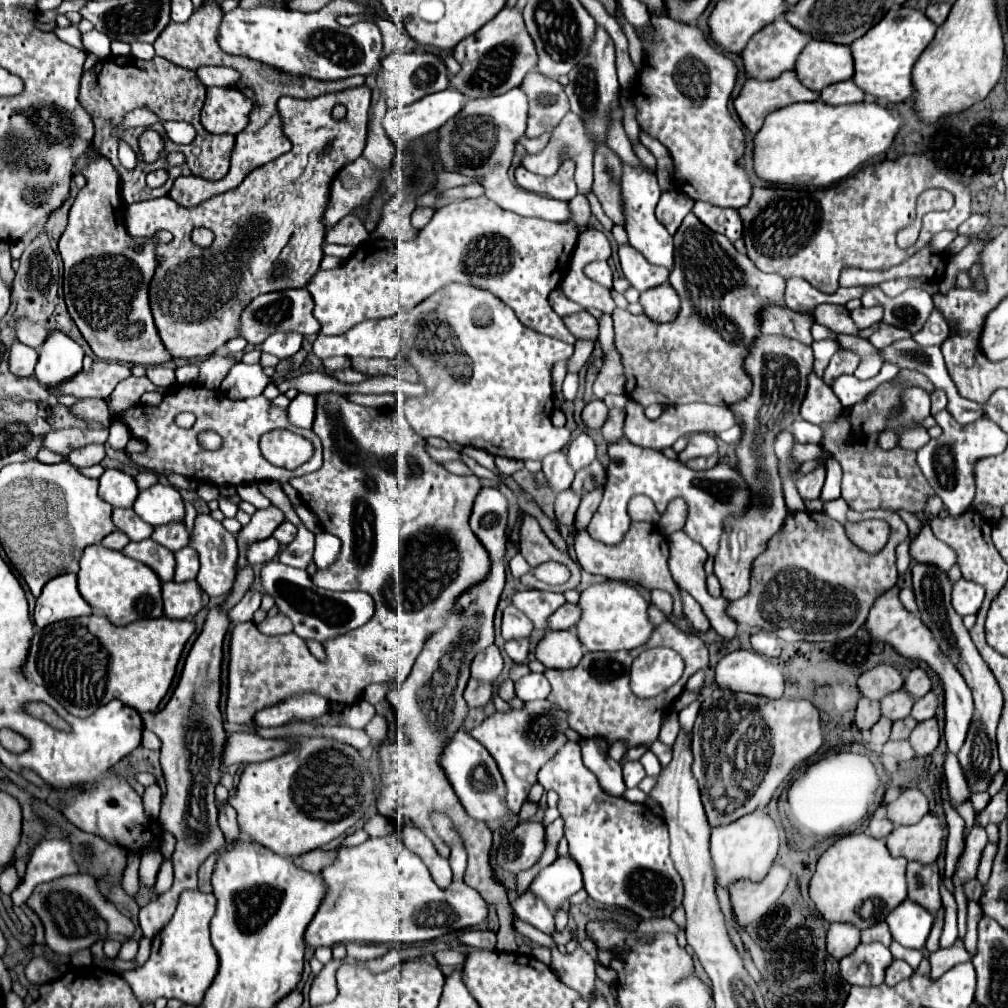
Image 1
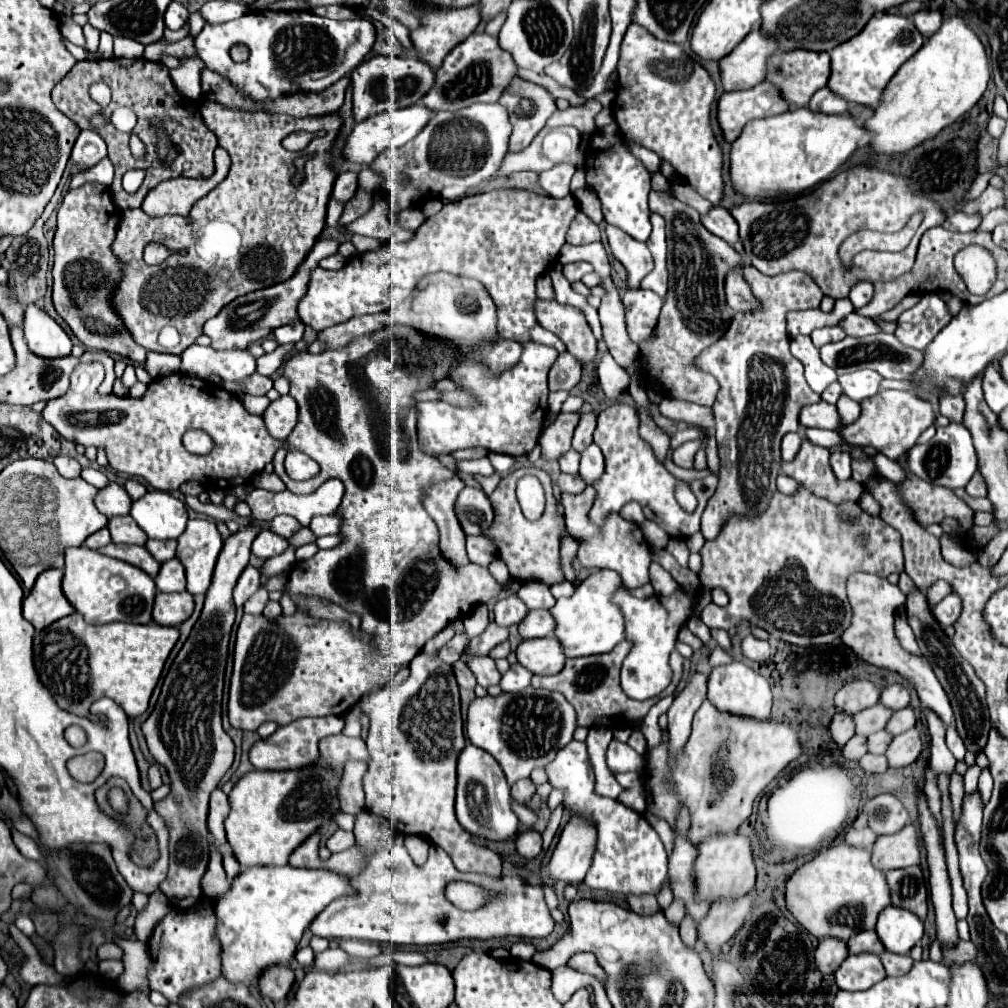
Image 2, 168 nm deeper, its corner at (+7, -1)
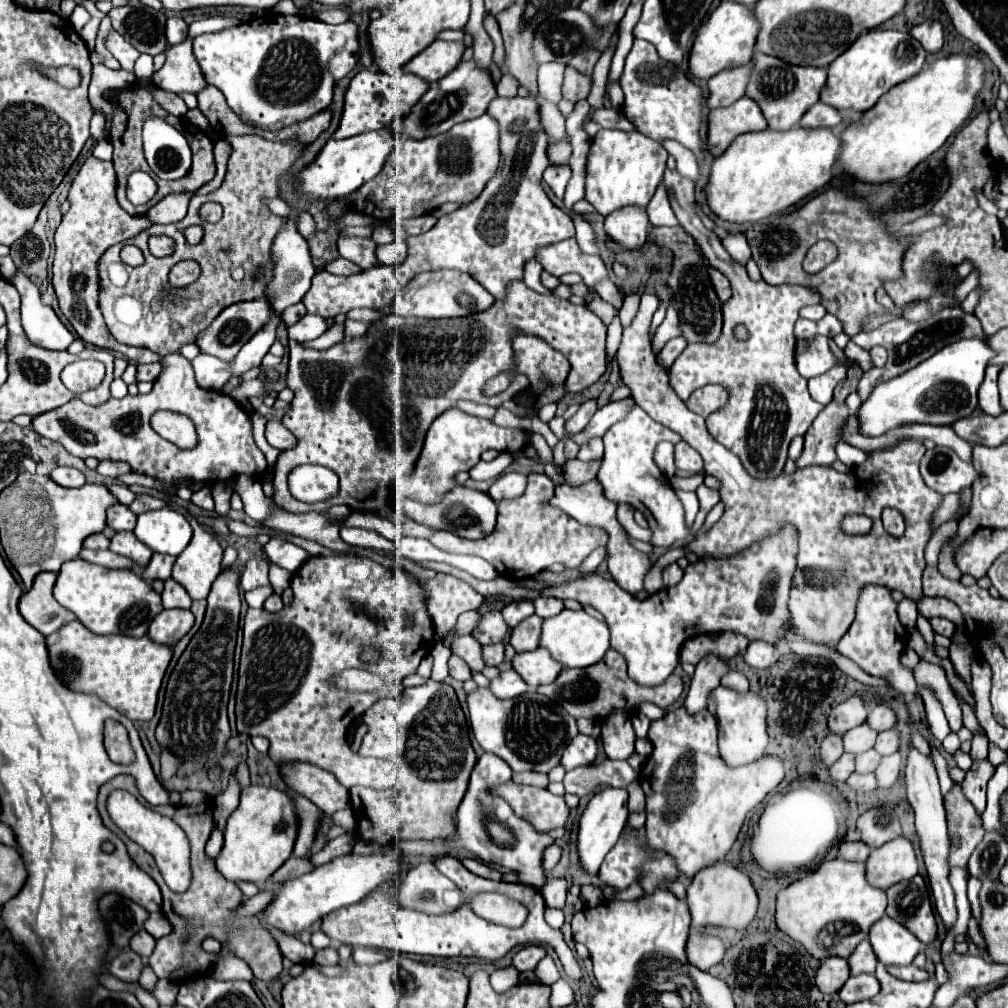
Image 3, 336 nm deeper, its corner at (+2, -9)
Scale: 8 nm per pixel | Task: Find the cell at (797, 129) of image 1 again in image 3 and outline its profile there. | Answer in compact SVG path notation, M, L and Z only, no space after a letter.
M789 129L789 131L751 131L739 135L729 149L713 161L711 179L707 185L707 199L709 207L715 215L731 223L757 223L769 215L781 213L787 207L799 203L807 195L823 189L839 167L839 153L841 153L841 139L831 129Z

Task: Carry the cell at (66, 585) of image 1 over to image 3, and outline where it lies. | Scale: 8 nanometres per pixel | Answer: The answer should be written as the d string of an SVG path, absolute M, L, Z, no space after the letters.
M39 573L33 587L21 597L19 611L23 619L45 637L75 619L71 611L61 607L53 597L57 573Z

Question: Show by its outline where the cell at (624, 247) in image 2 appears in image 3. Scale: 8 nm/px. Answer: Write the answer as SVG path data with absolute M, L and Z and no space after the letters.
M619 209L619 213L605 217L605 233L621 251L641 253L647 245L649 229L647 213L639 213L639 209Z

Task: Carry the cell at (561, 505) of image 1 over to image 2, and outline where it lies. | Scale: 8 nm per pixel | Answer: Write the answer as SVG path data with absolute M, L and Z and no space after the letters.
M560 473L558 485L560 485L560 491L564 491L564 493L580 493L586 487L586 483L582 481L580 475L578 477L570 477L568 473Z

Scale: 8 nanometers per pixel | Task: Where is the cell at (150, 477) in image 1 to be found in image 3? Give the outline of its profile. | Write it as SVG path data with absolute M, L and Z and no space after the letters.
M139 493L135 497L135 501L129 505L129 509L139 515L139 513L145 513L145 511L151 511L151 509L159 509L159 507L165 507L165 501L159 499L159 497L153 497L153 495L147 495L147 493Z

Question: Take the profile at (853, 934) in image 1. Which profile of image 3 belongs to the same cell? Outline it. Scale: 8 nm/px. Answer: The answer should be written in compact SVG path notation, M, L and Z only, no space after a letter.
M827 957L823 959L819 973L817 973L817 985L823 993L837 993L843 987L843 981L851 975L849 963L843 957Z

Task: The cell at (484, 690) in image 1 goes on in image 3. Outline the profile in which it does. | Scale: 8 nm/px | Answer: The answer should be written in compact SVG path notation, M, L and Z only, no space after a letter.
M451 655L449 659L449 675L457 681L467 681L471 679L471 669L467 669L467 663L461 657Z

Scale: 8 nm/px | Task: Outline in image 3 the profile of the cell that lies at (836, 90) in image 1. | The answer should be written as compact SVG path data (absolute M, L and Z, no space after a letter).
M819 101L803 115L801 127L811 127L811 129L815 129L815 127L831 127L833 129L835 125L839 125L839 121L841 121L841 113L835 107Z

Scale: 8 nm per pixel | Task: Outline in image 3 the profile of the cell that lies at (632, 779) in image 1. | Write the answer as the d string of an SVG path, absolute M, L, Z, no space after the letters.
M611 713L601 727L605 753L611 761L627 761L635 753L635 733L629 713Z

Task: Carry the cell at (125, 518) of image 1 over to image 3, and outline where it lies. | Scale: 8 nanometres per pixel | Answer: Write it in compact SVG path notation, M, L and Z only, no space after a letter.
M117 531L111 539L109 549L133 559L137 563L137 569L145 569L145 565L149 563L151 555L153 555L153 551L143 541L139 541L133 531Z

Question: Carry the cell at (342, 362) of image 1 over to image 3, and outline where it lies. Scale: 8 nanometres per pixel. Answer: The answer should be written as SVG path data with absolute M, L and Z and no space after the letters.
M346 319L345 321L345 336L349 337L361 337L367 333L368 325L351 319Z

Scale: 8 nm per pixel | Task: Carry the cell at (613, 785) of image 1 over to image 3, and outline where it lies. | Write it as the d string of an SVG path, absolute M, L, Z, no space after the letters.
M603 789L601 793L597 793L585 807L581 819L579 819L579 837L577 837L577 853L579 853L579 861L581 867L587 875L597 875L599 865L603 863L605 855L609 853L609 849L615 845L615 841L619 839L625 823L627 823L627 789Z

